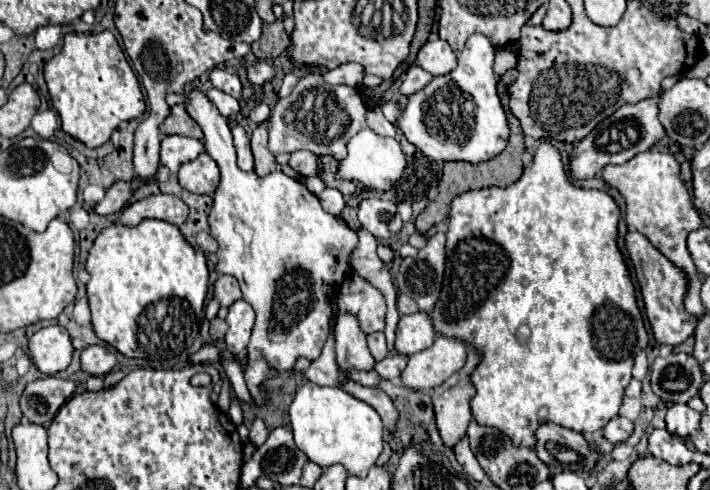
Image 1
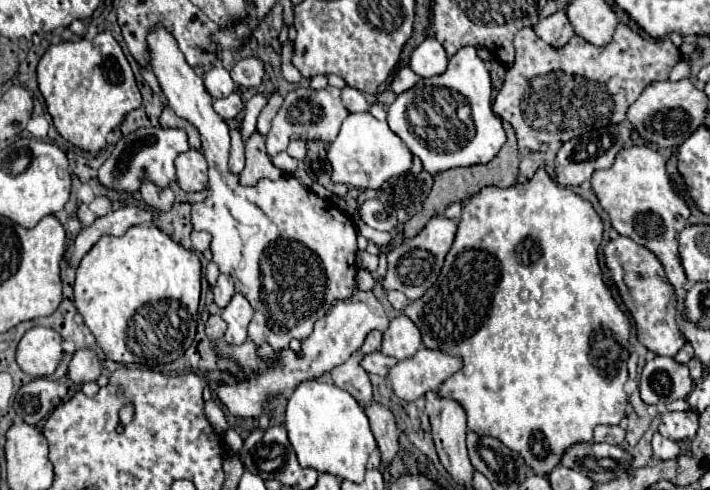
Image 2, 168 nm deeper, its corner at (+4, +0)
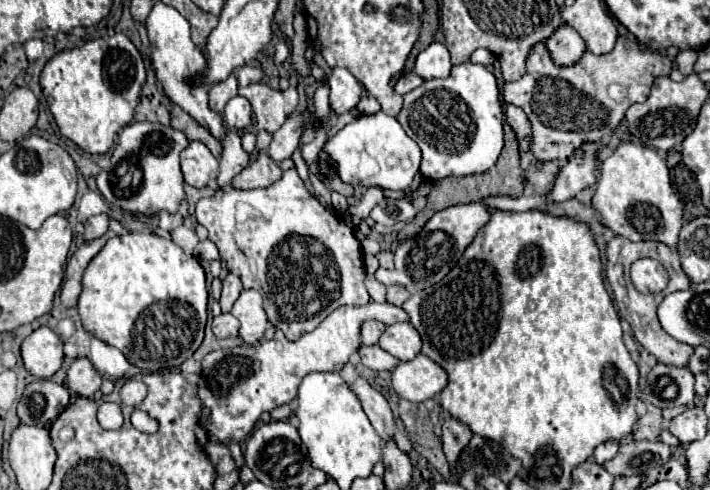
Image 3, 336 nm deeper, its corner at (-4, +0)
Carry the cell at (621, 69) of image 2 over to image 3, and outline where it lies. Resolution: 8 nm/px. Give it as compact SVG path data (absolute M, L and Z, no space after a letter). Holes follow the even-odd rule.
M618 37L616 47L608 55L592 55L590 51L584 53L584 57L572 65L572 67L556 67L552 63L552 57L548 55L548 49L544 43L538 43L532 49L532 55L526 63L526 75L514 83L506 83L502 97L506 103L520 107L528 119L532 121L532 155L540 161L566 161L574 155L574 151L582 143L594 143L600 141L620 125L624 119L626 109L632 103L644 103L650 95L652 81L656 77L668 75L672 71L672 61L664 53L654 53L642 43L638 43L634 37Z

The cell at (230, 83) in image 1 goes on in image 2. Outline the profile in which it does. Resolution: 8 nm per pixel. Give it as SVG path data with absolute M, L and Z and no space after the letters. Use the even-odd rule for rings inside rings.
M214 67L214 69L206 71L206 75L204 75L204 87L212 95L212 99L228 97L230 93L236 91L236 83L232 81L230 73L224 67Z

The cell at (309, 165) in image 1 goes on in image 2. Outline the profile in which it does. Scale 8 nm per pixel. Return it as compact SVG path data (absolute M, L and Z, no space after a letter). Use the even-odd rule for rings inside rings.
M292 141L286 151L288 151L290 157L294 157L298 161L304 161L304 157L306 157L306 143L304 141Z

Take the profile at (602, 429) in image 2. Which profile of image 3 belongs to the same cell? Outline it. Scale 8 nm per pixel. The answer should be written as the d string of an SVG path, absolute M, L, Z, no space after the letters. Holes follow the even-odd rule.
M602 443L602 445L596 447L596 451L594 451L594 461L596 461L598 465L604 465L606 461L614 459L616 453L618 453L618 445L616 445L616 443Z

